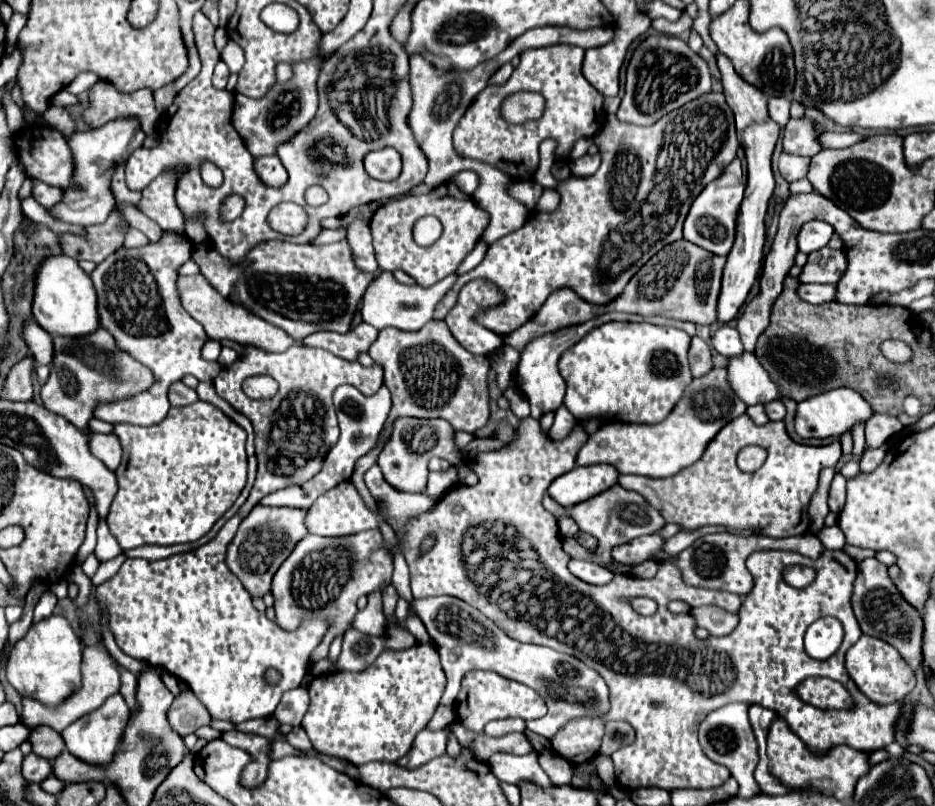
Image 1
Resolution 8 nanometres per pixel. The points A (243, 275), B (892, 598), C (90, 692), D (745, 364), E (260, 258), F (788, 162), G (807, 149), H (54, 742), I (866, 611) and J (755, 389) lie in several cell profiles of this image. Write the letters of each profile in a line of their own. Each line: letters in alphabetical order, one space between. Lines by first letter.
A E
B I
C
D J
F
G
H

